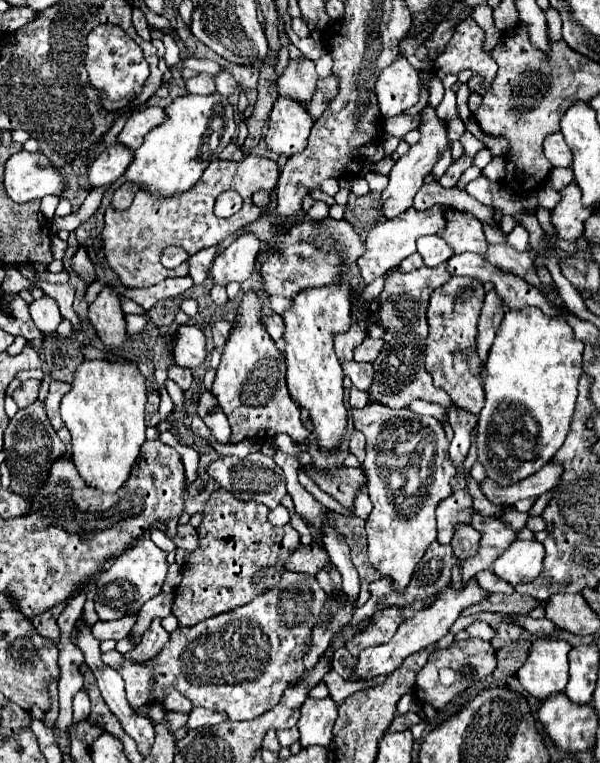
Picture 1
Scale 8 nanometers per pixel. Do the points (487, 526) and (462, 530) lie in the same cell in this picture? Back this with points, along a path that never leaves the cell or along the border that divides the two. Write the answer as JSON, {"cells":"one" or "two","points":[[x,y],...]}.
{"cells":"two","points":[[461,565],[463,564],[463,561],[466,558],[468,558],[468,556],[475,555],[477,549],[479,548],[480,533],[472,525]]}

